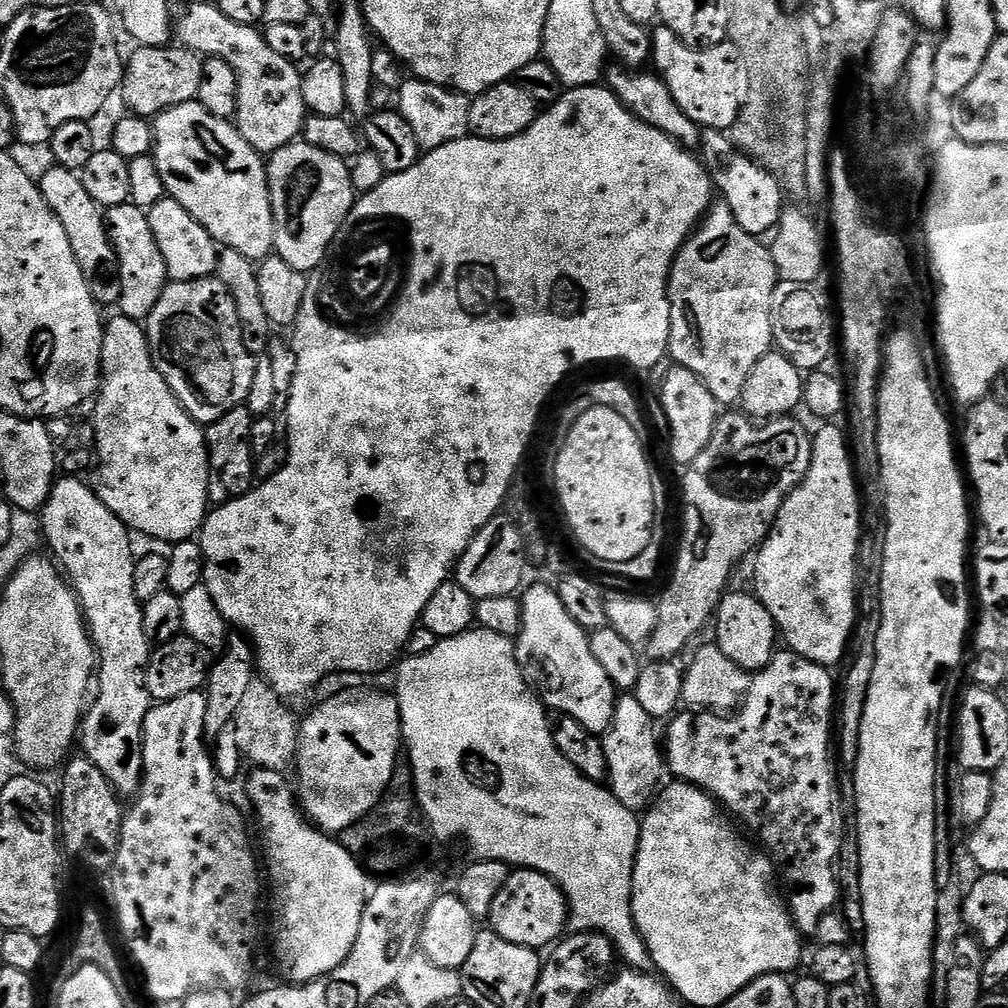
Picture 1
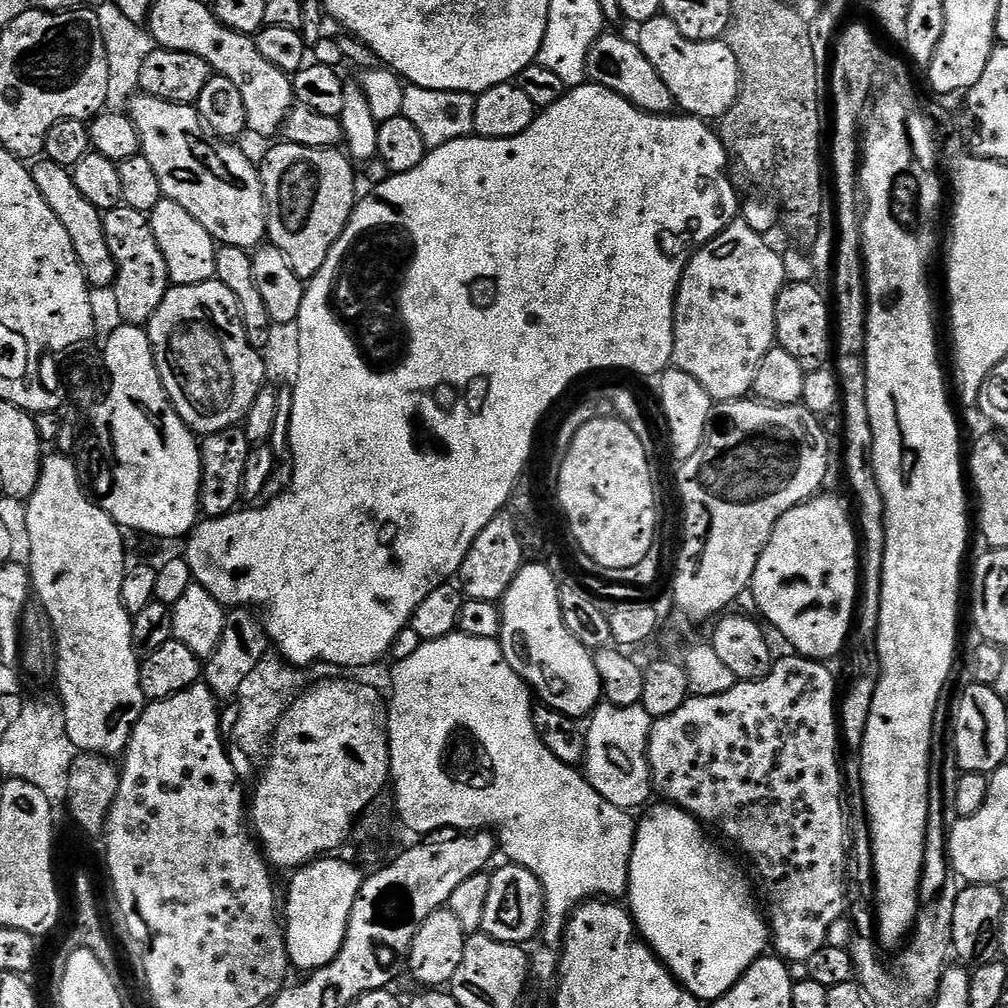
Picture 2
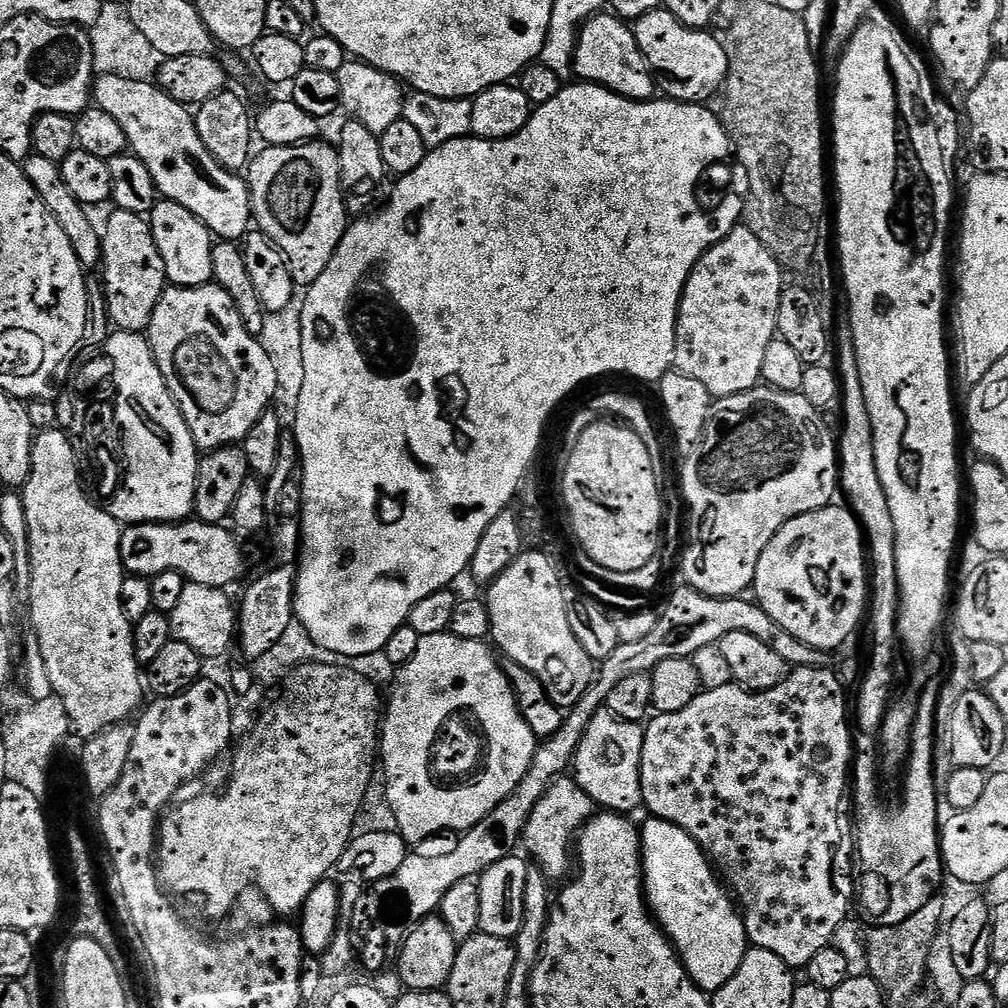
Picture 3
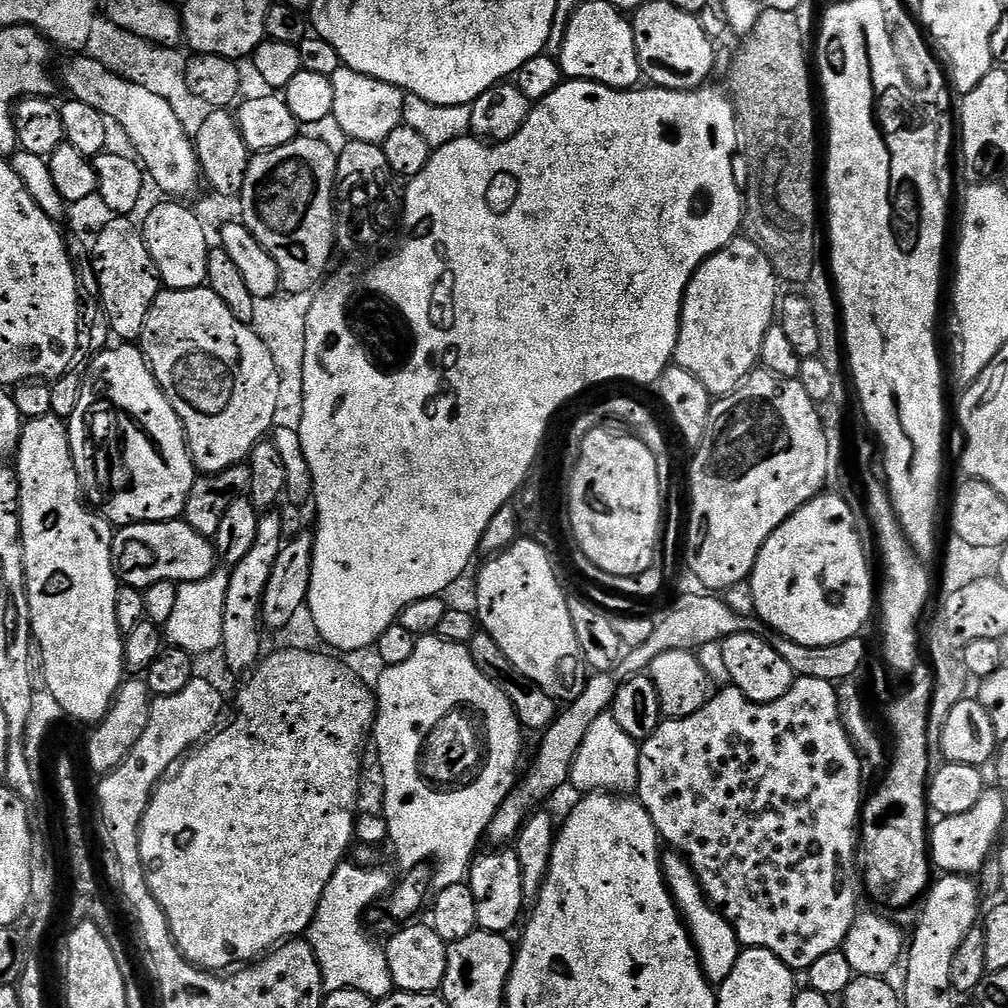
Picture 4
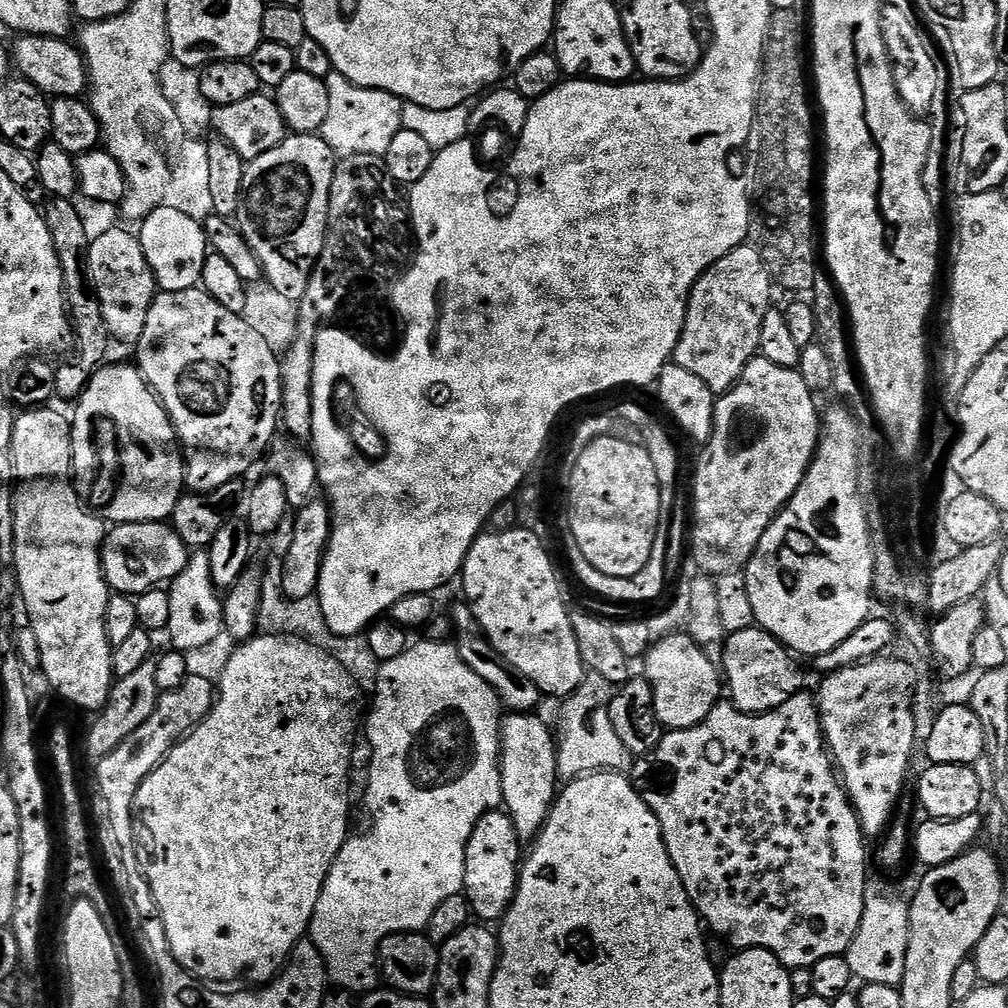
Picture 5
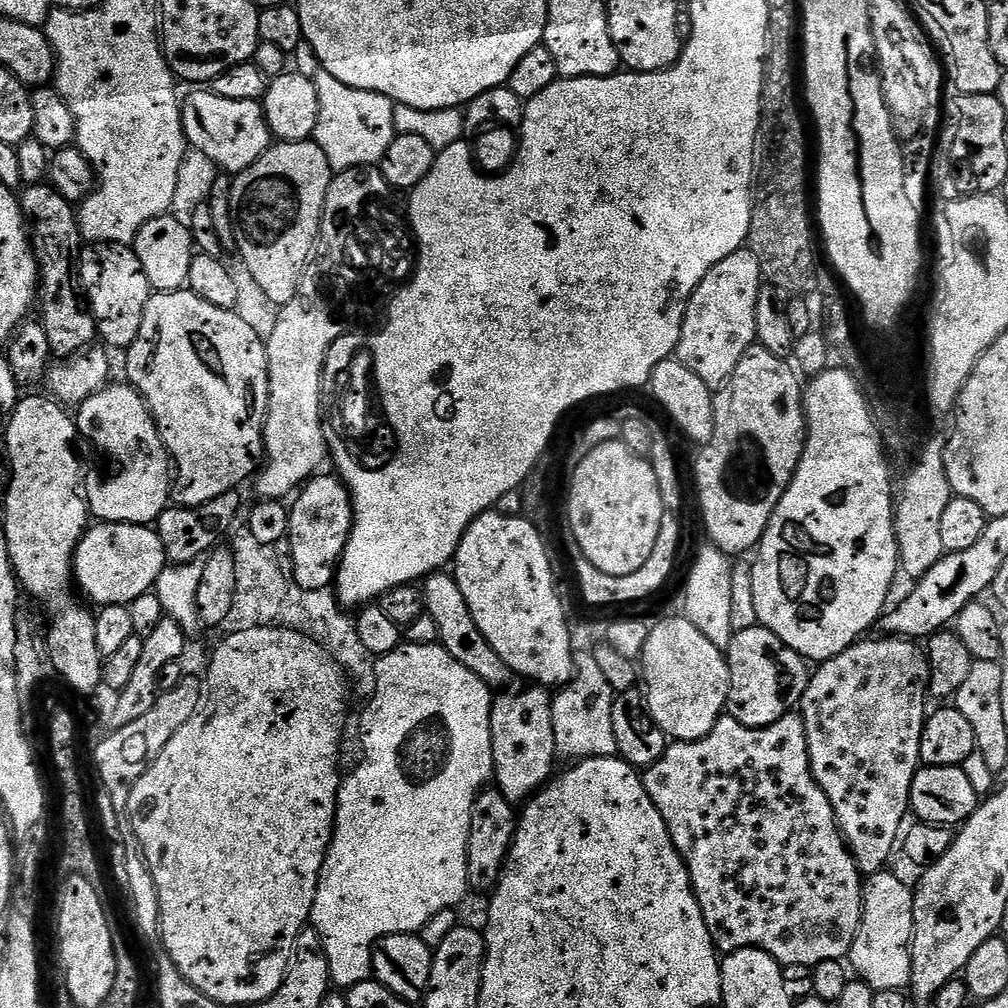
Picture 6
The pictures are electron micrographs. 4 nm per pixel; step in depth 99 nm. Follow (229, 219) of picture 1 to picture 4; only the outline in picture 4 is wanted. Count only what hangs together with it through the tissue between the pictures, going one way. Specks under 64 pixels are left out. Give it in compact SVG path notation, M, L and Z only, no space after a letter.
M76 54L68 59L72 60L64 64L62 88L68 91L67 95L71 99L86 102L86 106L94 106L94 110L98 110L115 127L117 124L128 135L133 148L131 151L138 157L147 179L151 183L153 180L162 191L176 195L173 196L176 198L184 198L180 196L194 191L196 183L201 183L202 180L196 146L193 137L188 136L178 122L167 98L147 83L128 80L111 72L102 62L87 54Z

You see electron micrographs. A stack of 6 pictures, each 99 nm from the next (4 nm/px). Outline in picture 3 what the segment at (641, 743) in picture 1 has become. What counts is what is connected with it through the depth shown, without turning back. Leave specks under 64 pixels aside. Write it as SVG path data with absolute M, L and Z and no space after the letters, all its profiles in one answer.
M607 710L594 714L574 761L575 782L592 799L593 805L621 814L632 814L643 805L640 773L643 745L644 728L640 724L618 718Z

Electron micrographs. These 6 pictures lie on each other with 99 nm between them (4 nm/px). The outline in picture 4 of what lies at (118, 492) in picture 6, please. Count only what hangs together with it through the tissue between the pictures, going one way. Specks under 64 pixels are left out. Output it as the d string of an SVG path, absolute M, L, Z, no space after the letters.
M120 342L115 346L117 348L109 347L101 351L95 360L99 364L108 364L108 382L112 388L112 396L120 408L124 408L124 432L128 432L128 468L132 468L132 480L136 480L136 484L132 484L132 492L124 492L124 496L120 496L120 500L116 500L112 508L108 508L108 512L112 512L108 523L123 526L133 522L160 524L164 520L179 520L183 517L186 498L198 475L198 469L192 463L192 455L188 453L188 437L184 434L184 423L178 418L174 406L170 406L164 391L160 389L143 351L132 342Z

